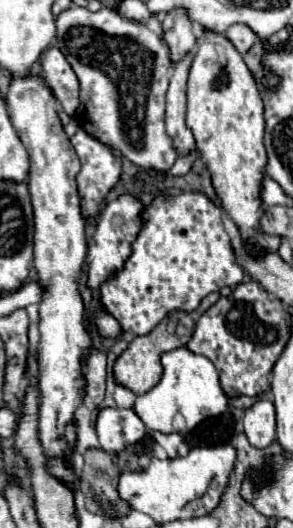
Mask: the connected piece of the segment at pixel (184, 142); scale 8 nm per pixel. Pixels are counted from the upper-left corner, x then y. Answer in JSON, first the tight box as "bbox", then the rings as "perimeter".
{"bbox":[165,53,197,155],"perimeter":[[[189,53],[177,65],[173,65],[171,83],[169,83],[169,91],[167,91],[165,123],[167,123],[167,135],[171,137],[177,155],[189,155],[197,149],[191,129],[185,125],[185,105],[187,105],[185,93],[187,93],[187,75],[189,75],[191,59],[193,59],[193,53]]]}

